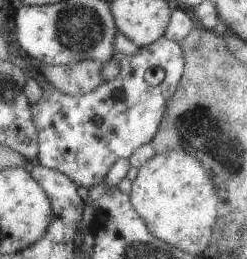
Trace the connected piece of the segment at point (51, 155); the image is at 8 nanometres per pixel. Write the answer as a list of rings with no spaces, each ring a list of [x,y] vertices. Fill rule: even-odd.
[[[164,35],[141,47],[137,55],[116,52],[113,58],[119,61],[119,75],[80,96],[57,91],[42,73],[34,72],[43,91],[39,101],[32,106],[39,139],[39,165],[63,173],[77,187],[95,187],[104,181],[117,159],[129,158],[140,145],[151,143],[168,99],[179,87],[184,72],[185,55],[180,42],[169,41]],[[155,67],[165,70],[165,78],[153,86],[145,81],[145,71]]]

